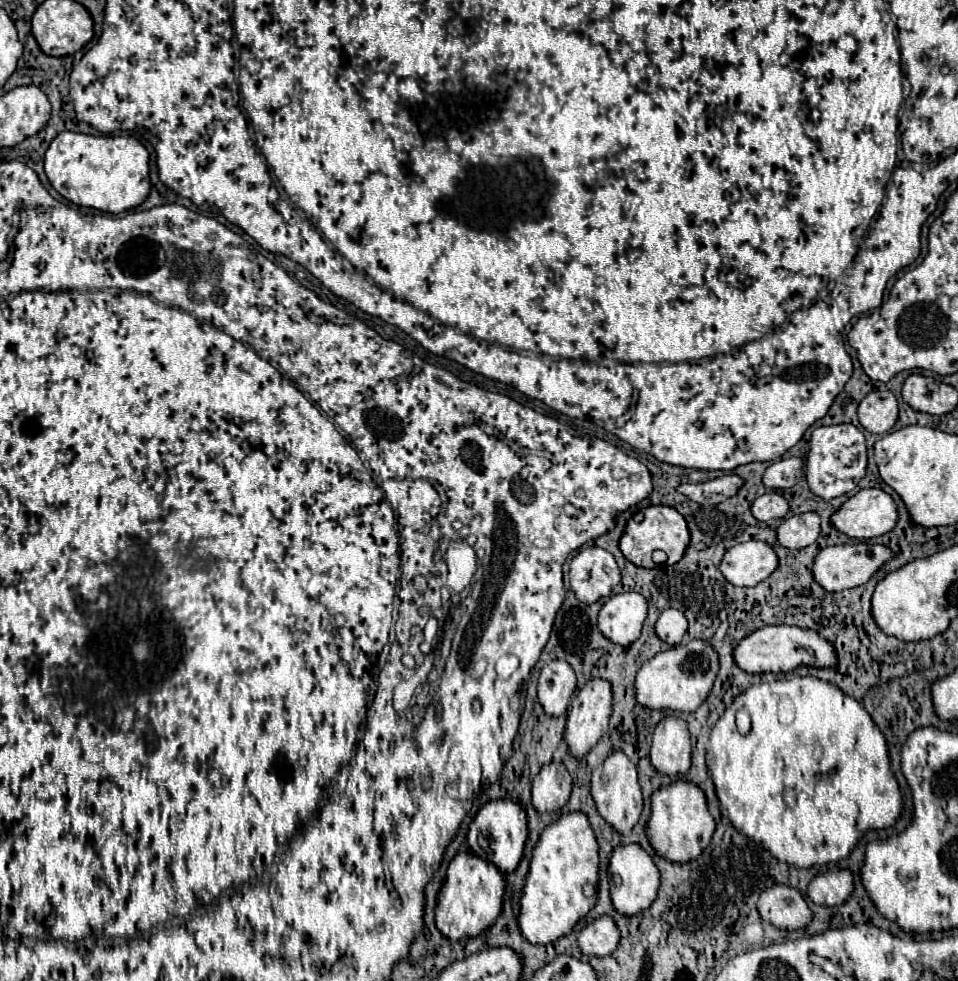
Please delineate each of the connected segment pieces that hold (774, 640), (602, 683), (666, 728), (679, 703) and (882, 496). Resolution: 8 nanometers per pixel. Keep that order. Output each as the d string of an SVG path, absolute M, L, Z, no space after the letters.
M767 625L745 637L735 649L735 663L747 673L789 673L795 667L835 667L835 647L827 643L817 631L789 627L789 625Z
M589 679L571 699L571 707L567 711L567 727L565 727L565 741L573 757L585 757L593 745L603 737L607 731L607 723L611 719L611 683L607 679Z
M667 717L659 721L653 733L651 763L661 775L685 775L691 767L689 727L683 719Z
M701 639L677 645L669 651L657 653L653 659L643 663L635 679L635 699L639 705L649 709L671 709L671 711L695 711L711 693L715 677L719 673L719 657L709 643Z
M861 489L831 517L833 525L855 539L873 539L897 525L897 505L883 489Z

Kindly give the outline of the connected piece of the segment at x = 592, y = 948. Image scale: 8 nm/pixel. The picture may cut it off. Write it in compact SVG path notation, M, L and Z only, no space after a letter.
M603 915L579 933L579 949L589 957L605 957L617 949L619 939L615 921L609 915Z

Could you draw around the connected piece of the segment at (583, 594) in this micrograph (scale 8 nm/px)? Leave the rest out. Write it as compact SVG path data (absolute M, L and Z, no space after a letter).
M589 547L577 553L571 561L569 577L571 589L585 605L609 597L621 581L615 557L601 547Z

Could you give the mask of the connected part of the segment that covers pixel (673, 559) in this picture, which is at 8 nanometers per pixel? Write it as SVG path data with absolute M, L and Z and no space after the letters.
M651 505L651 507L647 507L647 509L643 509L637 517L631 517L631 519L629 519L629 523L627 523L627 527L625 527L625 533L623 533L623 537L621 537L619 547L621 547L623 555L625 555L631 563L635 563L637 567L653 569L655 563L653 563L651 555L653 555L655 549L663 549L663 551L667 553L667 557L669 557L667 563L669 563L669 565L675 565L675 563L683 557L683 553L685 553L685 549L687 549L687 545L689 545L689 537L691 537L691 535L689 535L689 529L687 529L687 523L685 523L683 515L679 515L673 507Z

